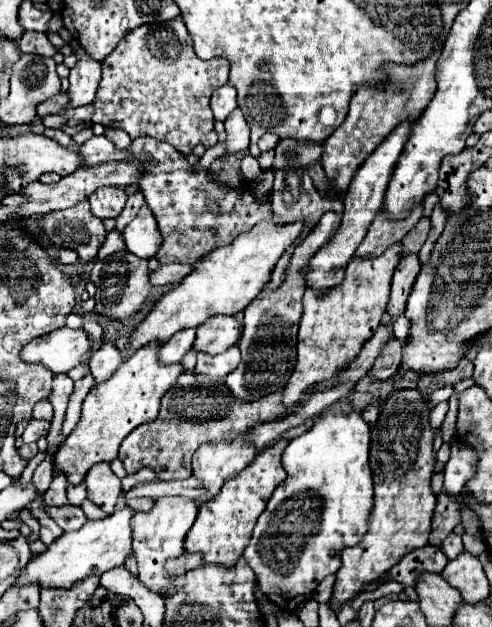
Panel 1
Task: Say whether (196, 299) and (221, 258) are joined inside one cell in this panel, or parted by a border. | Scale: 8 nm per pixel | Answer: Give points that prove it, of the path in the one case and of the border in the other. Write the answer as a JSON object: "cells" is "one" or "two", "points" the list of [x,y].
{"cells":"one","points":[[213,282]]}

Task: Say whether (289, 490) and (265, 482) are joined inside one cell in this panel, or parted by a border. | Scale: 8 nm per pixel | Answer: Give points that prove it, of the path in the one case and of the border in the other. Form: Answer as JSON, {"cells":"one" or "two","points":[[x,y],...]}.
{"cells":"two","points":[[252,535],[258,517],[265,511],[267,502],[273,495],[274,489],[282,481],[285,481],[286,470],[282,463],[282,453],[290,441]]}

